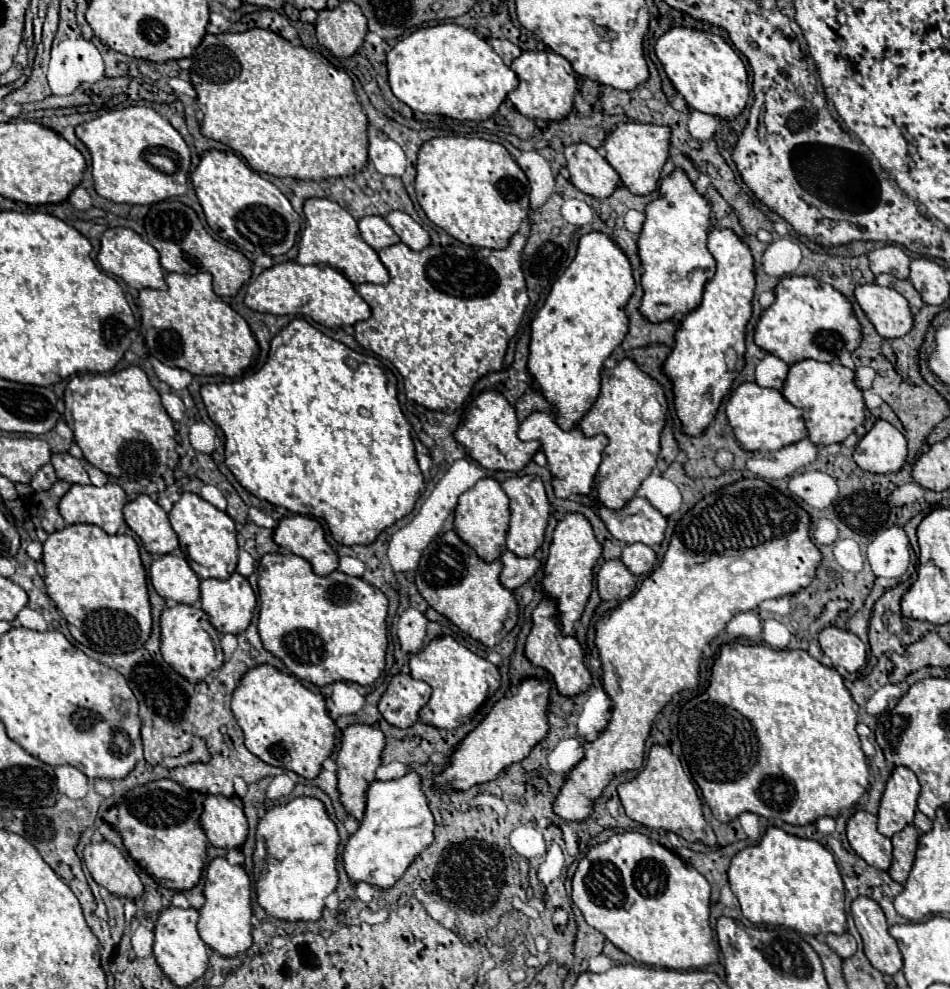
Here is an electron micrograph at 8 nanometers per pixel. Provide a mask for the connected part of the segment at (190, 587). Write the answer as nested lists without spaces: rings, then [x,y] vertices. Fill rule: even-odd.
[[[166,554],[152,562],[150,582],[160,598],[178,604],[196,604],[200,600],[200,578],[192,572],[186,558]]]

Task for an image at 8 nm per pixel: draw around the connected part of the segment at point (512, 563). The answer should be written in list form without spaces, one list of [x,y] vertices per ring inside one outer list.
[[[506,550],[500,556],[500,560],[504,564],[502,566],[502,574],[500,574],[500,584],[504,588],[508,588],[508,590],[516,590],[518,586],[522,586],[540,568],[540,562],[534,556],[518,558],[510,550]]]

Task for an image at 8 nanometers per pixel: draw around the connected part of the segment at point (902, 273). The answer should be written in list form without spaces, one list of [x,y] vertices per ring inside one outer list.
[[[894,244],[876,248],[868,254],[870,270],[874,274],[892,274],[896,278],[908,278],[910,274],[910,258]]]

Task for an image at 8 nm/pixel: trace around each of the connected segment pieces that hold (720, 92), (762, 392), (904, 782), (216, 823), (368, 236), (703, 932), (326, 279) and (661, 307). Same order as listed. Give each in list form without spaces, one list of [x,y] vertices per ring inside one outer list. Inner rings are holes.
[[[678,26],[668,30],[656,42],[654,50],[674,90],[690,108],[718,116],[722,120],[734,120],[746,108],[750,94],[746,66],[720,36]]]
[[[740,384],[726,404],[728,424],[734,430],[736,440],[748,452],[756,450],[780,450],[788,444],[794,444],[806,436],[806,426],[802,420],[802,412],[794,408],[778,390],[762,388],[758,384]]]
[[[896,766],[886,782],[884,794],[880,798],[878,810],[878,832],[884,836],[894,836],[912,824],[916,812],[916,798],[920,784],[916,774],[906,766]]]
[[[206,796],[200,822],[208,842],[218,848],[238,848],[248,834],[242,808],[224,796]]]
[[[364,216],[360,222],[358,222],[358,228],[360,228],[360,234],[362,238],[378,252],[386,246],[392,246],[392,244],[398,244],[400,238],[396,236],[396,232],[386,224],[386,220],[382,216]]]
[[[640,832],[614,834],[610,840],[592,846],[590,852],[580,860],[572,878],[572,900],[590,926],[602,932],[616,948],[632,956],[636,962],[672,970],[696,970],[718,960],[718,948],[714,944],[714,934],[708,922],[708,880],[694,866],[688,866],[676,854]]]
[[[296,262],[276,264],[264,270],[256,280],[248,284],[244,304],[256,312],[268,312],[276,316],[300,314],[326,328],[352,326],[370,318],[370,306],[356,294],[348,278],[330,266],[300,266]]]
[[[674,170],[672,176],[660,184],[660,196],[646,208],[646,220],[638,236],[638,256],[642,264],[642,298],[640,314],[654,324],[660,320],[672,320],[680,314],[690,314],[700,306],[702,288],[714,276],[716,262],[706,248],[710,228],[710,204],[700,196],[694,184],[682,170]],[[670,272],[678,272],[680,280],[672,282]]]

